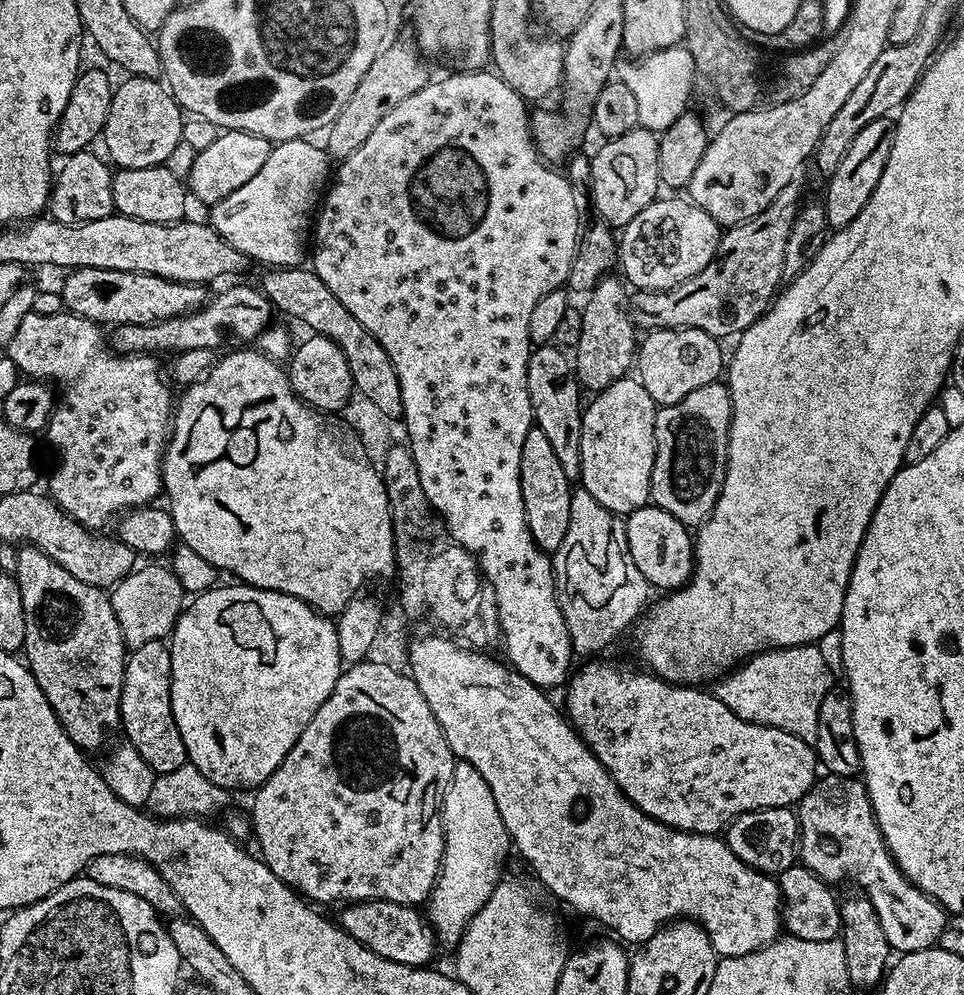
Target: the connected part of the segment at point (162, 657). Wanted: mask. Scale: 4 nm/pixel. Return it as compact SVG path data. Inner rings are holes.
M151 640L146 646L138 646L127 653L122 678L120 699L120 722L123 739L142 754L142 762L152 768L153 773L178 770L188 763L186 742L174 722L172 709L172 649L164 640Z

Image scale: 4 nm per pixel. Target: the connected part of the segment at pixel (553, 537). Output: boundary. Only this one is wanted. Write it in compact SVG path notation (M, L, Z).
M535 426L526 434L526 442L522 442L520 485L532 541L544 552L555 553L562 546L562 538L566 538L566 526L570 526L572 488L546 434L542 434L542 430Z

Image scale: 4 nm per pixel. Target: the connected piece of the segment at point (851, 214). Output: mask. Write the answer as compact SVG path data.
M887 115L875 118L868 126L859 130L857 136L850 141L849 148L846 150L836 172L833 172L827 181L829 182L828 193L822 197L822 203L828 215L829 229L845 228L850 222L854 222L854 218L858 218L858 214L862 214L862 206L866 206L870 202L870 196L874 194L874 186L878 186L878 182L882 178L882 170L886 170L886 162L890 158L895 133L896 121L891 115Z

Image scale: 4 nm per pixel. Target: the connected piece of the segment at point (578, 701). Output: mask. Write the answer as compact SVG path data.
M604 658L589 659L571 673L563 707L622 794L650 818L683 832L711 836L723 833L734 817L747 812L799 805L800 799L817 783L816 750L802 738L774 726L750 724L738 718L711 691L700 692L704 690L696 686L673 686L639 667L627 668L600 659Z

